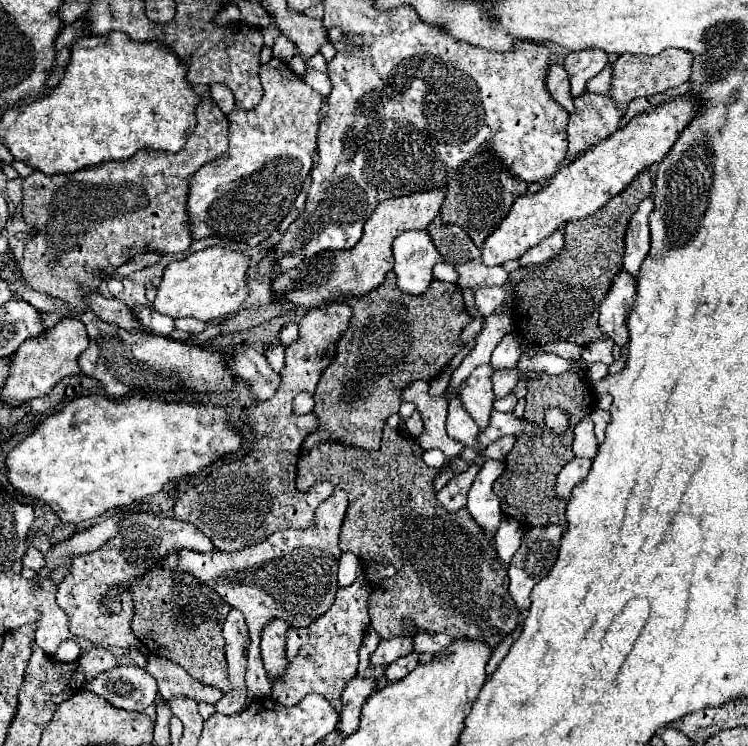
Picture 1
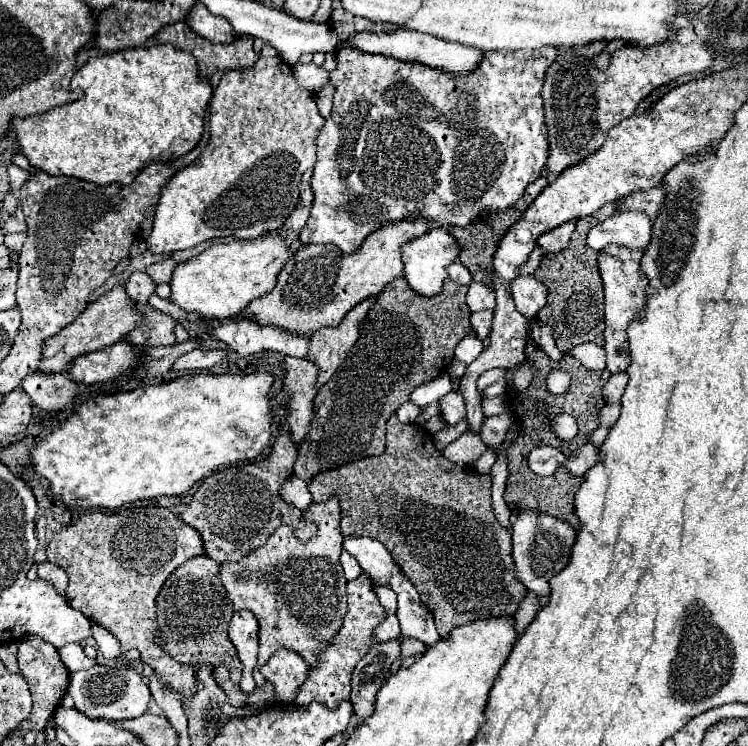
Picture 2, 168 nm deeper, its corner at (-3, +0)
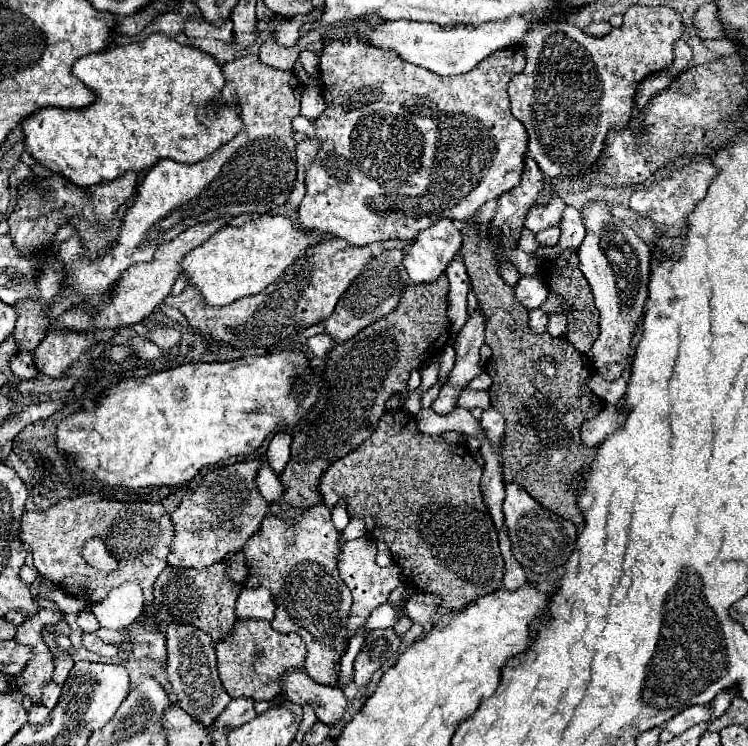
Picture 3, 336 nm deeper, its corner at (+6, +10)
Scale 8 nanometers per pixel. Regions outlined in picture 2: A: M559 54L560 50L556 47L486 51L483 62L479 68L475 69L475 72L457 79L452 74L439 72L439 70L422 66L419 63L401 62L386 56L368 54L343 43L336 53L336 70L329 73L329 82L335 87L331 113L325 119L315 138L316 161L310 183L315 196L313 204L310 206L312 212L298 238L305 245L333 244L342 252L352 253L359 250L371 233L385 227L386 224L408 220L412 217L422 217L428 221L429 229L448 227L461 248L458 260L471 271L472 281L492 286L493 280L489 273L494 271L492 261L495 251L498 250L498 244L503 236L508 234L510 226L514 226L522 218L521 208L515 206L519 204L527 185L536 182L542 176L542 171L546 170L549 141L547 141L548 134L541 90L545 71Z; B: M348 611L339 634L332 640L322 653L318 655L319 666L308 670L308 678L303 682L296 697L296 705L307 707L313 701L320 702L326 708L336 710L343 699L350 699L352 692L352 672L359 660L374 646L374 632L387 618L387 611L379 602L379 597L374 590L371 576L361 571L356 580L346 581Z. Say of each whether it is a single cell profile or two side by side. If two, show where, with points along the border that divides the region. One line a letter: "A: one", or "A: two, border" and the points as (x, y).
A: two, border (514, 207), (511, 206), (501, 211), (484, 214), (467, 225), (451, 226), (449, 228)
B: one

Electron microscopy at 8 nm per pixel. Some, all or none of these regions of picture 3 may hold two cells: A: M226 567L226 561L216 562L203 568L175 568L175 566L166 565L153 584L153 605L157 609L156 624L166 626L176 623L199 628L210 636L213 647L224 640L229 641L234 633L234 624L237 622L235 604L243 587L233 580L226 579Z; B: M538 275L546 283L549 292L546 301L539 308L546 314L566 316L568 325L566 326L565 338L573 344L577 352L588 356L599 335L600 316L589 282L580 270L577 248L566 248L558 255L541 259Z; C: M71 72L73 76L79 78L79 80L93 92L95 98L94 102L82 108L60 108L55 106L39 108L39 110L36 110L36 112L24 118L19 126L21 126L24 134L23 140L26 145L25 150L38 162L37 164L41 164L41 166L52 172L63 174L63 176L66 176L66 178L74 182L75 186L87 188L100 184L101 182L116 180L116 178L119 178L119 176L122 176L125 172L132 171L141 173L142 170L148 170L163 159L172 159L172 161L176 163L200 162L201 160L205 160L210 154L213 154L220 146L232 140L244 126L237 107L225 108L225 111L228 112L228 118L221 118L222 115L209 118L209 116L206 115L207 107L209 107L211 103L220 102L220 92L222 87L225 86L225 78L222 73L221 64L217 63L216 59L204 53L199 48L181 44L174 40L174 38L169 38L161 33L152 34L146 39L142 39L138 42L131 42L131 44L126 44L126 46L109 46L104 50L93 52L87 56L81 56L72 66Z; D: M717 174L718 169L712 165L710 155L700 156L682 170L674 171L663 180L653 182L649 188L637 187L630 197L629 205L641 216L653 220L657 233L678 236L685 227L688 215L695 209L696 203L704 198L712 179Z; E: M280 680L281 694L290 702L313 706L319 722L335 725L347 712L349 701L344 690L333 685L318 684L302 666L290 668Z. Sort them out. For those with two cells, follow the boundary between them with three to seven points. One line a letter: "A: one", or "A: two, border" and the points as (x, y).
A: one
B: one
C: one
D: one
E: one

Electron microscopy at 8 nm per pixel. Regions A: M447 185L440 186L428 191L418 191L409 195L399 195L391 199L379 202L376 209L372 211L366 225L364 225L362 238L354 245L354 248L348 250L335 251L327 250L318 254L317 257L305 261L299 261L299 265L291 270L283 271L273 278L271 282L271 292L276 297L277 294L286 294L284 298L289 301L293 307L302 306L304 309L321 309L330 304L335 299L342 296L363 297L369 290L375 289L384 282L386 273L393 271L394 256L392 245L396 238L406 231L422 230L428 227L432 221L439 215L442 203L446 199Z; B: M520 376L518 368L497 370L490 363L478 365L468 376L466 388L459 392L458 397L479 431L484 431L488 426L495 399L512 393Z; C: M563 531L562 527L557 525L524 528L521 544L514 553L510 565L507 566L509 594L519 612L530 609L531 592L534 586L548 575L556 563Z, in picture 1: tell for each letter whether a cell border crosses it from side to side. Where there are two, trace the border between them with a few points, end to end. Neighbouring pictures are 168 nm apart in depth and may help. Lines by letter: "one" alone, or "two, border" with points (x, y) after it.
A: one
B: two, border (493, 369), (490, 380), (495, 398)
C: one

